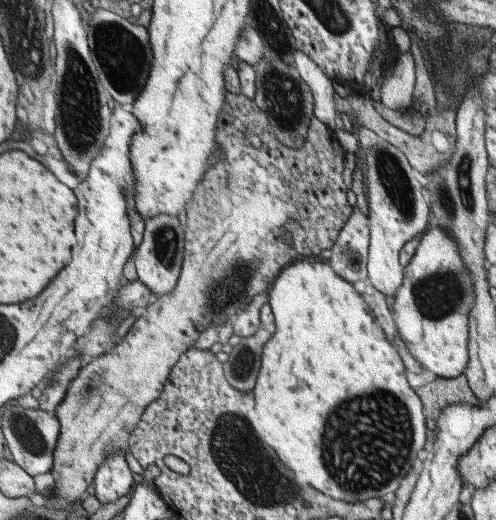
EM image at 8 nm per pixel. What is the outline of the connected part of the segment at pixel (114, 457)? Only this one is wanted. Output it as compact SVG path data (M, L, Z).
M113 452L103 458L93 476L94 496L100 504L113 502L130 493L132 479L122 452Z

